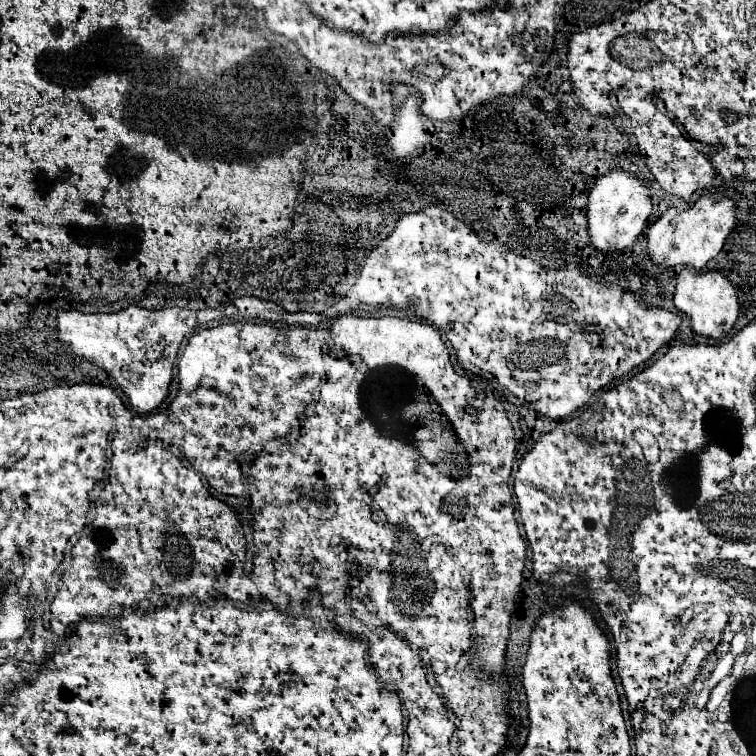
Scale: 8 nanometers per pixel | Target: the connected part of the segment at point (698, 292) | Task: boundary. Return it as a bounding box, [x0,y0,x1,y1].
[673,267,739,339]

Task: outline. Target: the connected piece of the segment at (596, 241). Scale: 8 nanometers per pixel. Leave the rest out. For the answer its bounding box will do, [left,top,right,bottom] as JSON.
[587,169,653,251]

